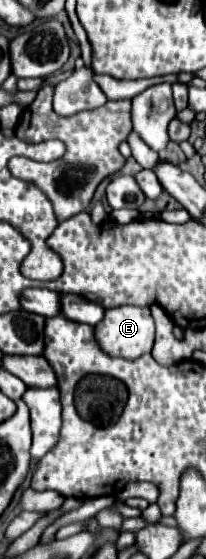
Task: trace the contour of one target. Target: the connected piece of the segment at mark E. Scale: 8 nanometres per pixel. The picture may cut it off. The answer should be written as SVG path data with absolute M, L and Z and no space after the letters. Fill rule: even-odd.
M118 306L106 310L102 322L94 326L96 340L110 356L138 358L154 346L154 318L150 308Z

